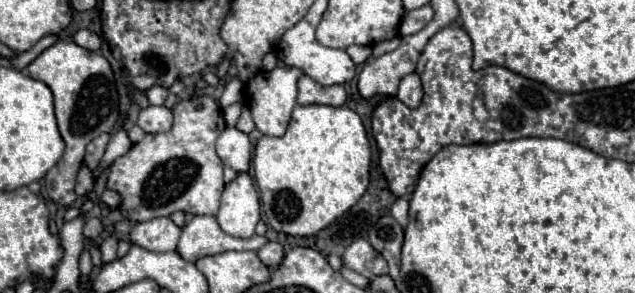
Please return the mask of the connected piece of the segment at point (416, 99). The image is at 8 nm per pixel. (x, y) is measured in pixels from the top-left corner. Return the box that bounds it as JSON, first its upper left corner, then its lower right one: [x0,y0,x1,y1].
[396,74,424,108]

